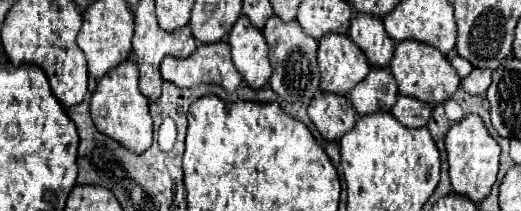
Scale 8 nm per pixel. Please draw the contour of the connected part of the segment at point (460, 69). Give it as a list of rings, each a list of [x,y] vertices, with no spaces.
[[[452,50],[452,52],[448,54],[448,60],[450,60],[450,64],[454,66],[454,70],[460,74],[460,78],[466,78],[466,76],[472,72],[470,62],[468,62],[468,60],[464,60],[464,58],[460,58],[456,50]]]

